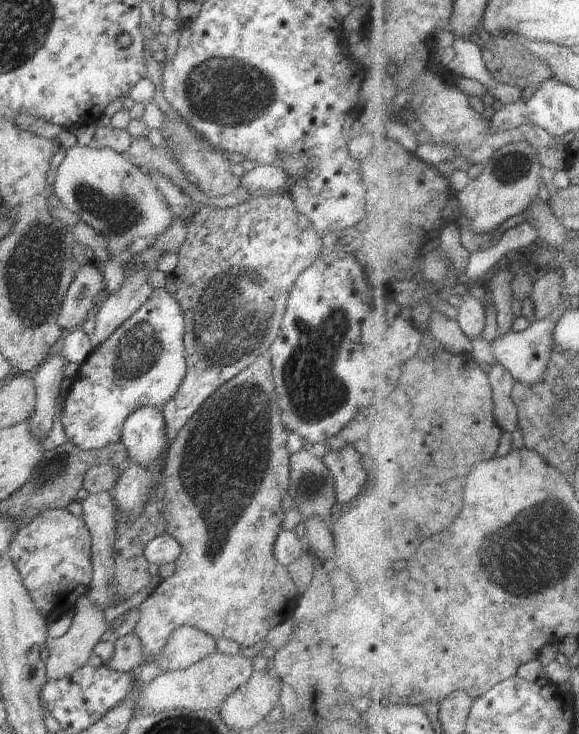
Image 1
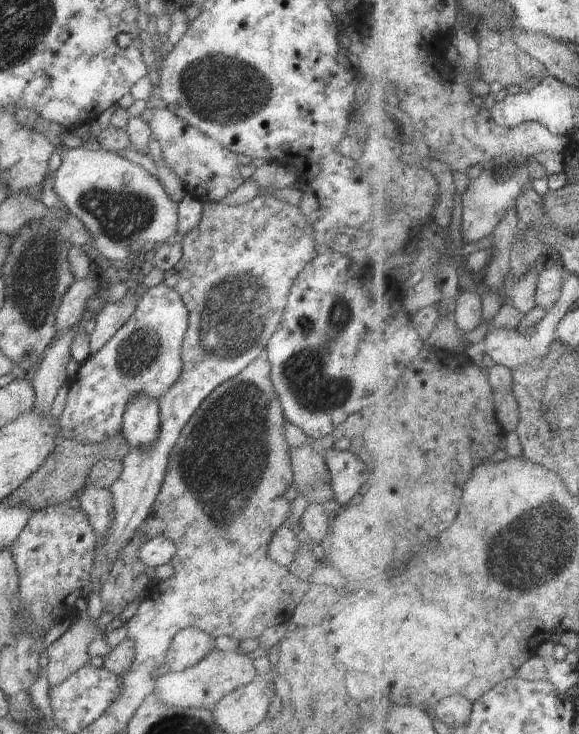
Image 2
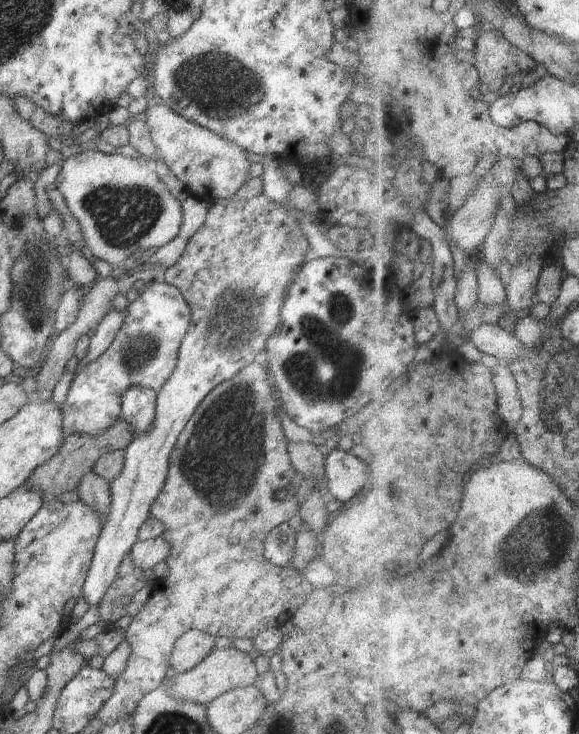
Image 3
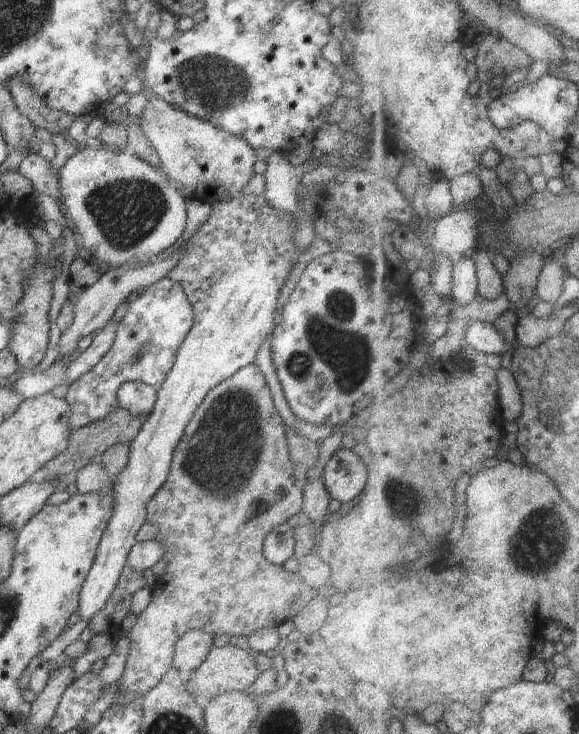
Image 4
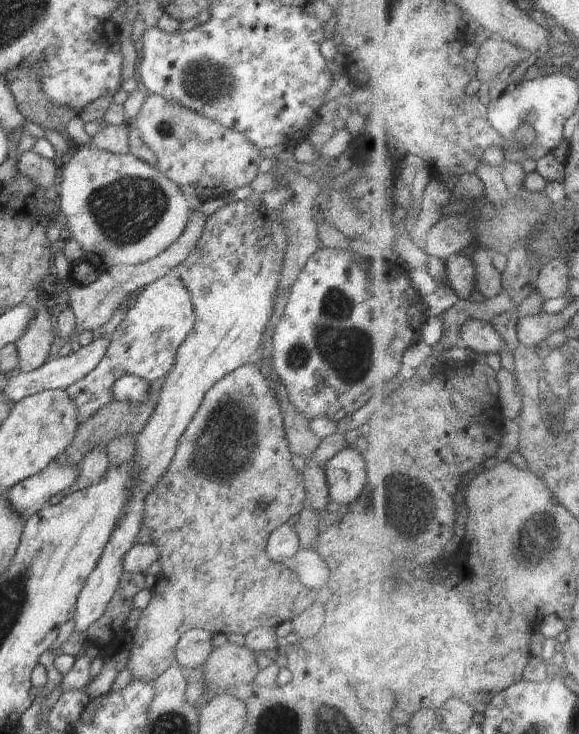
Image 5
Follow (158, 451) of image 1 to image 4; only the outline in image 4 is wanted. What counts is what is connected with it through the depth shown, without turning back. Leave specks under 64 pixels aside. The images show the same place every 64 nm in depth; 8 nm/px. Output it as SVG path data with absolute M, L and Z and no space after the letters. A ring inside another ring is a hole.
M124 382L116 398L120 408L130 412L134 418L146 420L152 412L157 397L157 388L141 382Z

